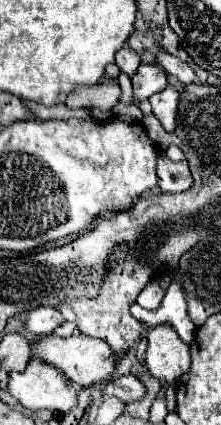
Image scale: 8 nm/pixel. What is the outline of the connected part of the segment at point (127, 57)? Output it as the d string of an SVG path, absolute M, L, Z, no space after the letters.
M123 45L123 47L117 51L117 55L115 55L115 63L119 65L119 69L121 69L123 73L127 73L129 77L133 77L135 71L137 71L137 67L139 67L139 63L141 63L141 57L139 57L137 51L133 51L131 47Z

